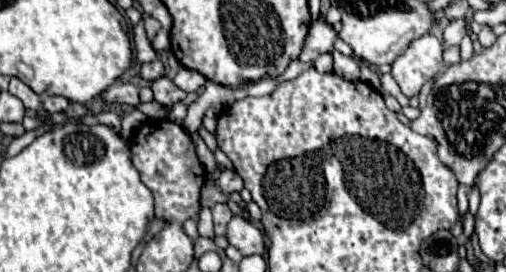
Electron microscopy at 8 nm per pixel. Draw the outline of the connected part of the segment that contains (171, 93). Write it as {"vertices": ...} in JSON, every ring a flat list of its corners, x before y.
{"vertices":[[166,76,154,80,150,88,152,88,152,92,154,92,154,100,156,100,158,104,164,104,164,106,172,106,172,104,176,104,176,102,180,102,180,100,186,98,186,92,180,90,180,88,176,88,176,86,172,84,172,80,166,78]]}

